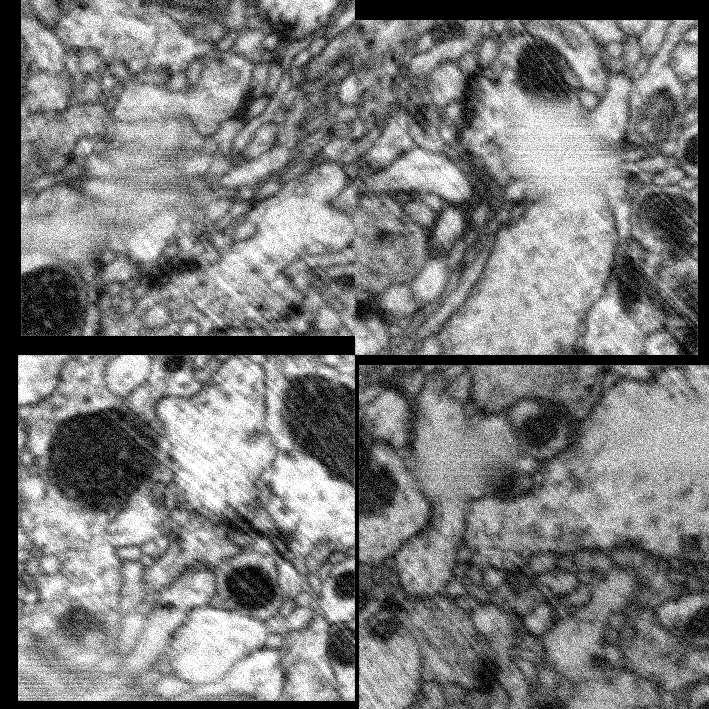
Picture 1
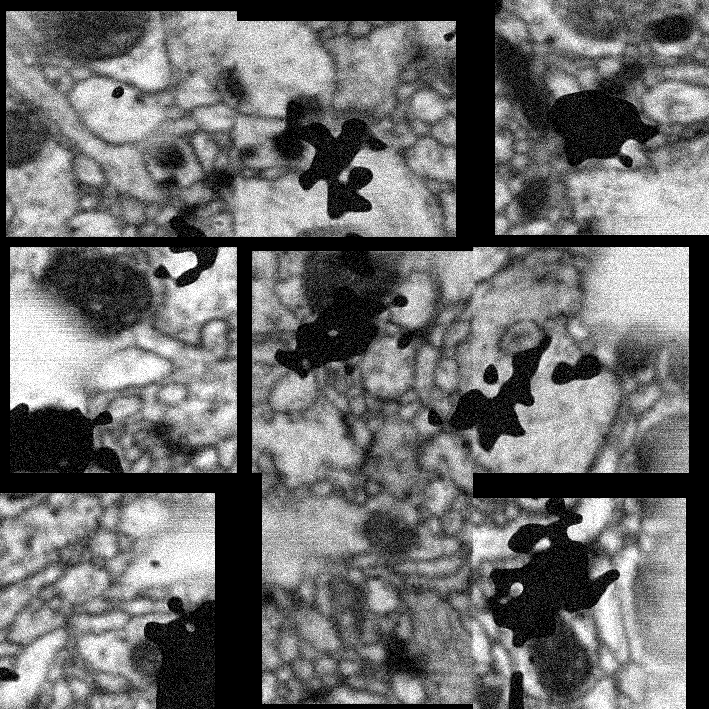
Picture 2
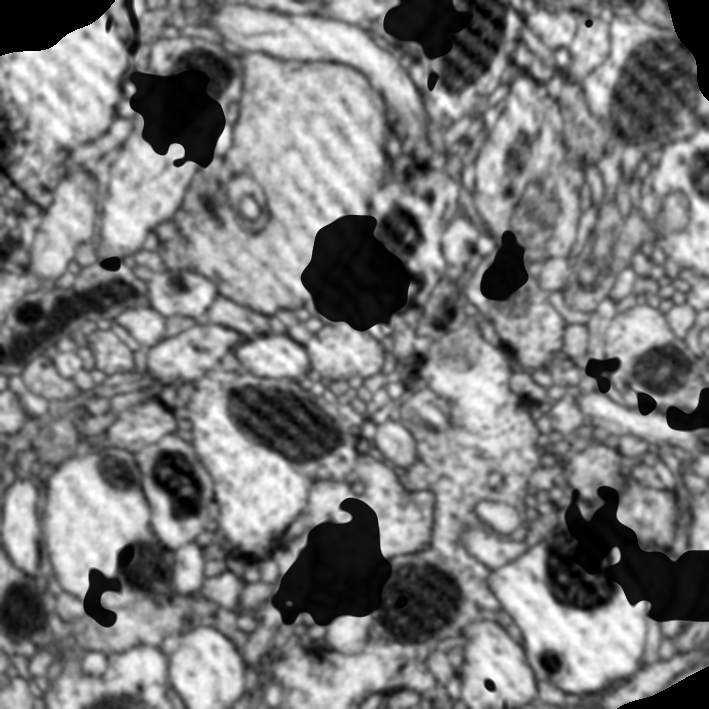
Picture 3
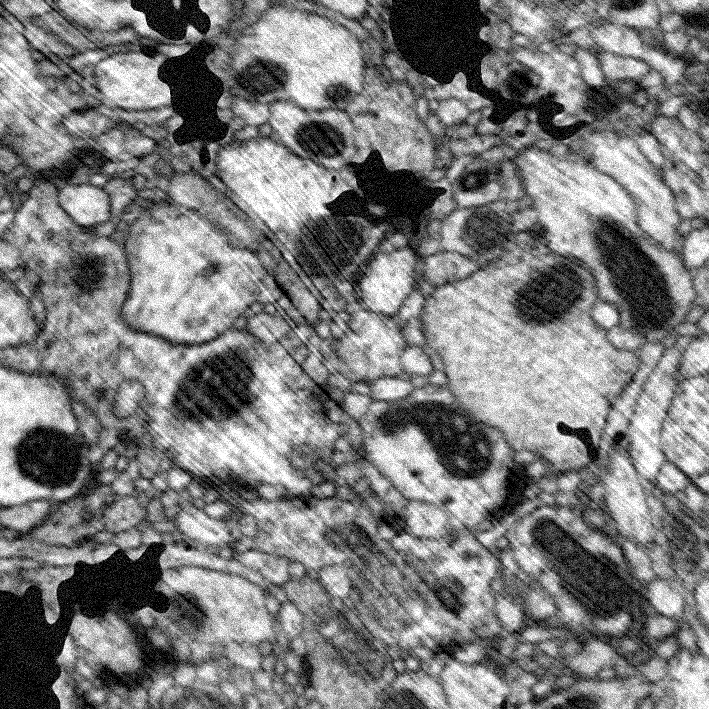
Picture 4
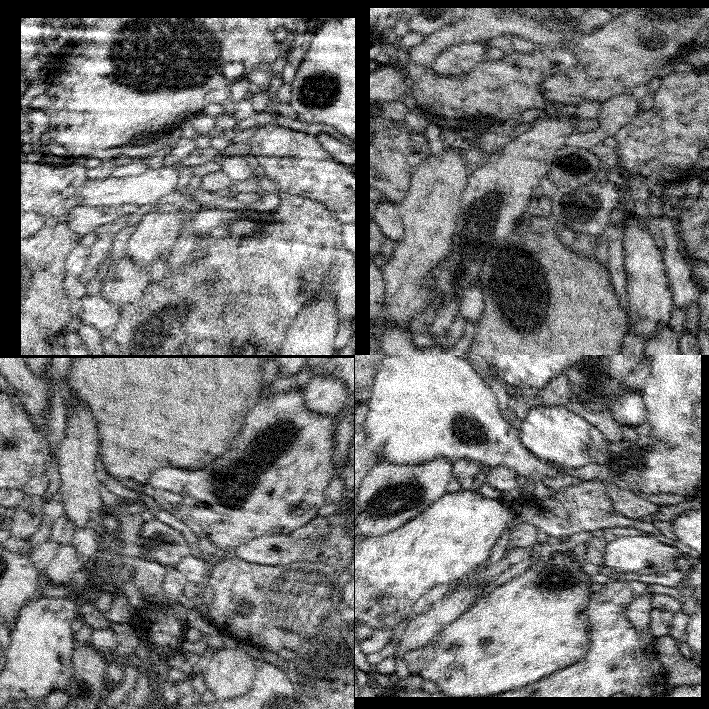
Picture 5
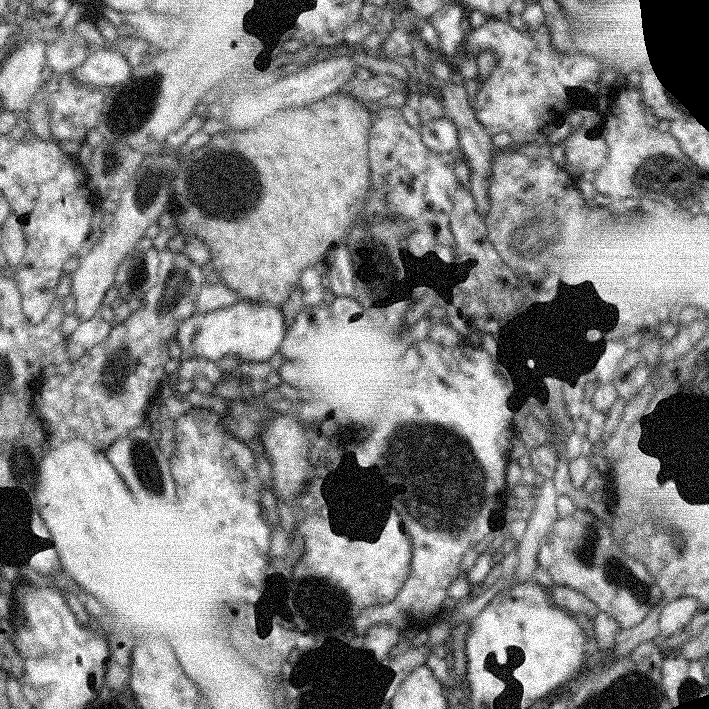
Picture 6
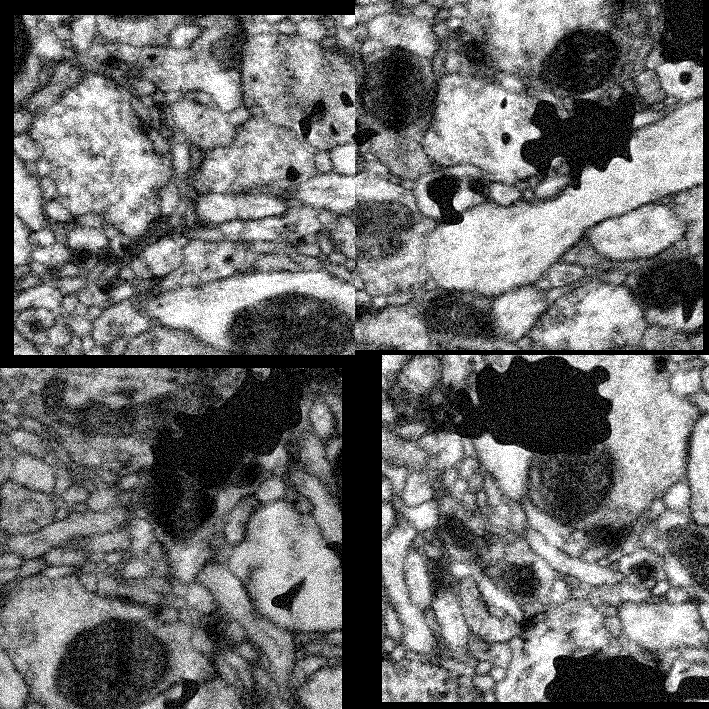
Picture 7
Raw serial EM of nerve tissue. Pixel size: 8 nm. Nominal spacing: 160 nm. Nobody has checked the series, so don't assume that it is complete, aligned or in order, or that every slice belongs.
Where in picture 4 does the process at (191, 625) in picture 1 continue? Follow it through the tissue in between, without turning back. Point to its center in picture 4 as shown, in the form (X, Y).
(139, 82)

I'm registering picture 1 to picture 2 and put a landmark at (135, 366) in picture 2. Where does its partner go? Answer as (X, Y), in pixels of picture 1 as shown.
(127, 371)

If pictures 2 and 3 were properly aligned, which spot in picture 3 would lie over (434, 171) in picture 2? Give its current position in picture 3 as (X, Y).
(127, 347)

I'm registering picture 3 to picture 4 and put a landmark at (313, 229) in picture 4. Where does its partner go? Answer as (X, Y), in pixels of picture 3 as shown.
(278, 445)

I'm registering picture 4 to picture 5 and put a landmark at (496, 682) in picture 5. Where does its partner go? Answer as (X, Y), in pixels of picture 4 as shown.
(189, 324)

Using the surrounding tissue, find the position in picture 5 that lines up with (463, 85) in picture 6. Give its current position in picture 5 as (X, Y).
(132, 557)

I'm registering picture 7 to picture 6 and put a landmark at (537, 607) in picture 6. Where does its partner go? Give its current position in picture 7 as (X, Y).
(256, 554)

